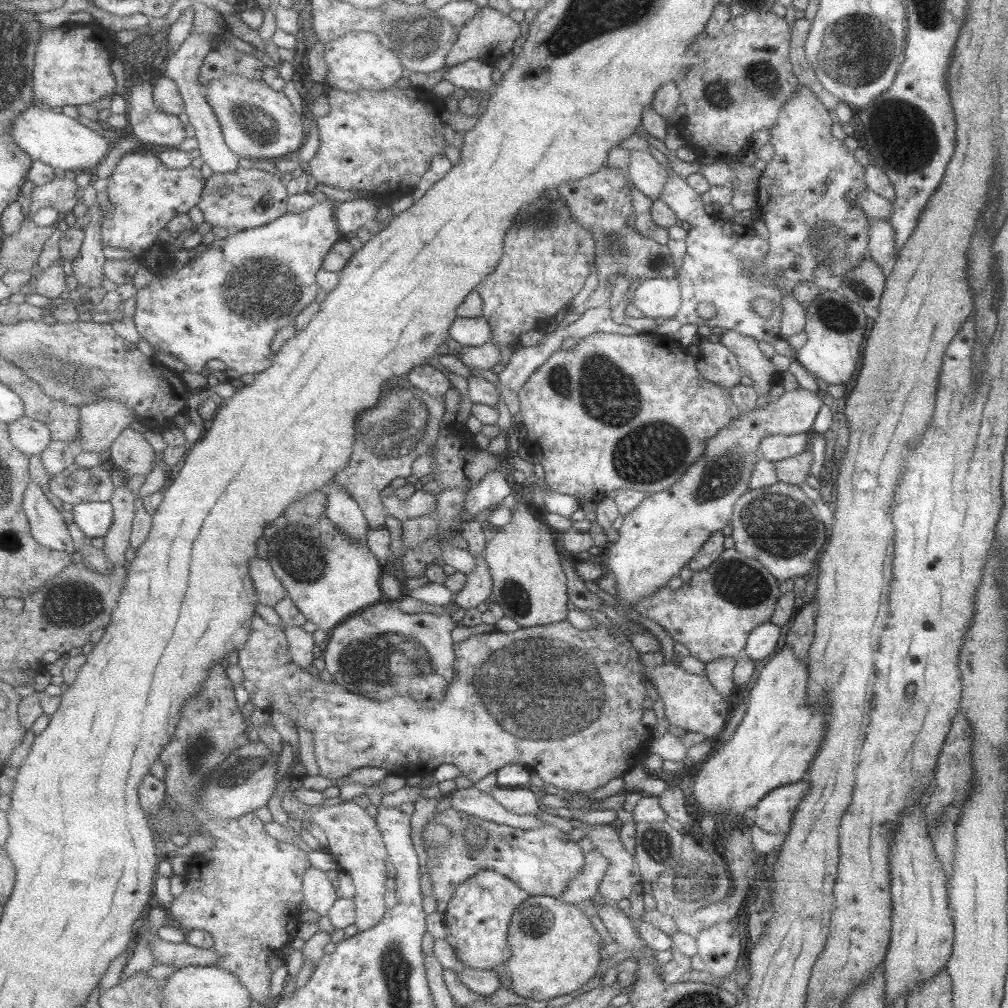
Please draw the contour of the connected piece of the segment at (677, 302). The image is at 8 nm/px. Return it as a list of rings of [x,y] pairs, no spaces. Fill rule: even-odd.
[[[676,276],[639,282],[633,305],[648,318],[673,318],[681,307],[681,284]]]

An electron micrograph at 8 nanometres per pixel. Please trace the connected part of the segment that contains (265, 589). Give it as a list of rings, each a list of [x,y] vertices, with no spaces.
[[[269,559],[252,561],[252,576],[255,580],[261,602],[277,607],[290,596],[289,590],[274,570]]]

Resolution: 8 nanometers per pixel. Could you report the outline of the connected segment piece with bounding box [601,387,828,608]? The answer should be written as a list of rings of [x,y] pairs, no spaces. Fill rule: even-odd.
[[[799,387],[796,391],[786,392],[780,398],[774,399],[764,408],[742,412],[740,418],[736,418],[732,424],[712,436],[712,440],[708,440],[704,452],[670,488],[645,497],[637,508],[624,516],[623,525],[619,528],[619,539],[606,548],[601,557],[619,583],[617,601],[623,606],[633,608],[640,599],[651,595],[657,588],[666,586],[673,576],[679,575],[680,570],[696,556],[710,535],[722,531],[731,523],[736,502],[748,491],[753,468],[759,461],[760,443],[768,436],[791,436],[810,432],[820,408],[827,400],[820,392],[812,393]]]

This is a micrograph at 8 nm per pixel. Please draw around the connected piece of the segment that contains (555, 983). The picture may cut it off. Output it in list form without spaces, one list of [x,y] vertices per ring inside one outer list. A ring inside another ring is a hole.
[[[534,896],[518,908],[516,915],[514,916],[511,928],[511,943],[513,946],[513,957],[507,962],[506,969],[511,975],[512,990],[516,994],[530,998],[533,1000],[552,1000],[552,998],[558,998],[558,996],[570,995],[576,990],[579,990],[589,980],[593,979],[596,975],[596,970],[600,966],[600,934],[594,930],[590,918],[576,903],[566,903],[562,899],[555,898],[554,896]]]

